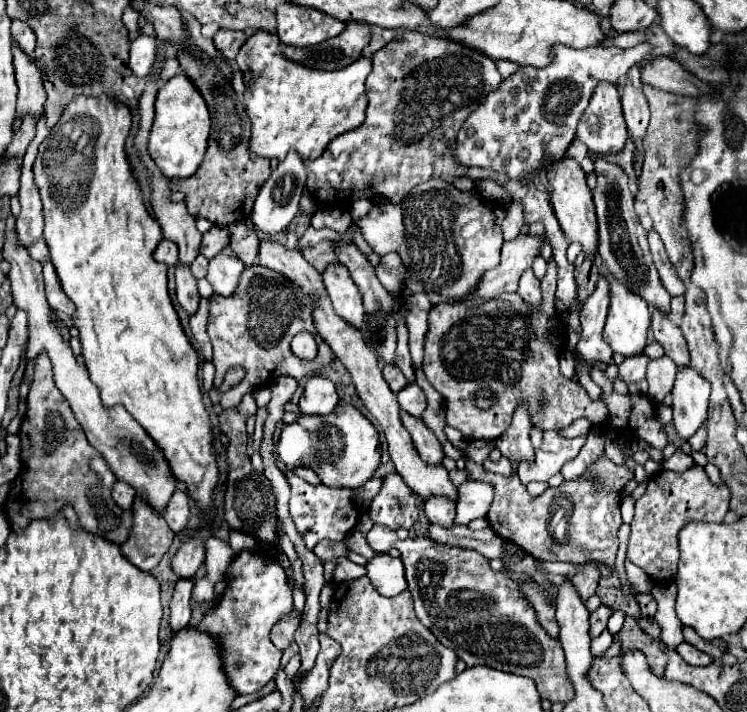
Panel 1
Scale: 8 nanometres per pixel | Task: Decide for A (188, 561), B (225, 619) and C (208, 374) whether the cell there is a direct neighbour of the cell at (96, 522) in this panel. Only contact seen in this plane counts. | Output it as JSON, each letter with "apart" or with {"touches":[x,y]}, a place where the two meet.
{"A":"apart","B":"apart","C":"apart"}

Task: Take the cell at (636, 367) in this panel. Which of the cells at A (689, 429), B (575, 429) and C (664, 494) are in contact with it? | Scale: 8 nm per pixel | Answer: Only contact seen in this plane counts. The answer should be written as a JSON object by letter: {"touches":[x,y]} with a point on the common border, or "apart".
{"A":"apart","B":"apart","C":"apart"}

